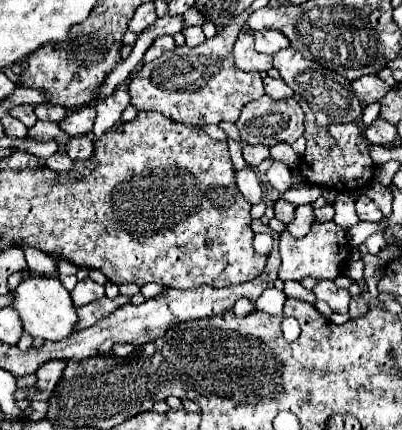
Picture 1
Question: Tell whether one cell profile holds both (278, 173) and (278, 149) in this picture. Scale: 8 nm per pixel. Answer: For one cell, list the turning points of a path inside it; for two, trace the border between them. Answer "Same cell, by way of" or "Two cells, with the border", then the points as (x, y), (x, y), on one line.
Two cells, with the border (275, 161), (283, 162), (283, 164), (286, 164), (293, 171)

